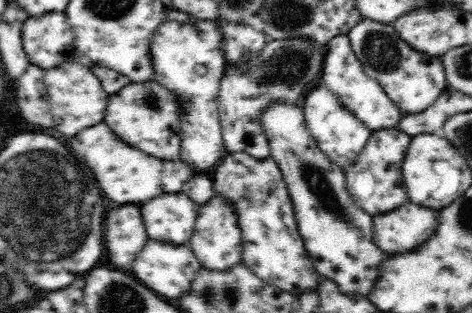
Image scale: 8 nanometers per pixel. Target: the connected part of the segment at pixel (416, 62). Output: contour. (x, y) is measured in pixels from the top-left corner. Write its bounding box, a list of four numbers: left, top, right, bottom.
[348,18,448,117]

